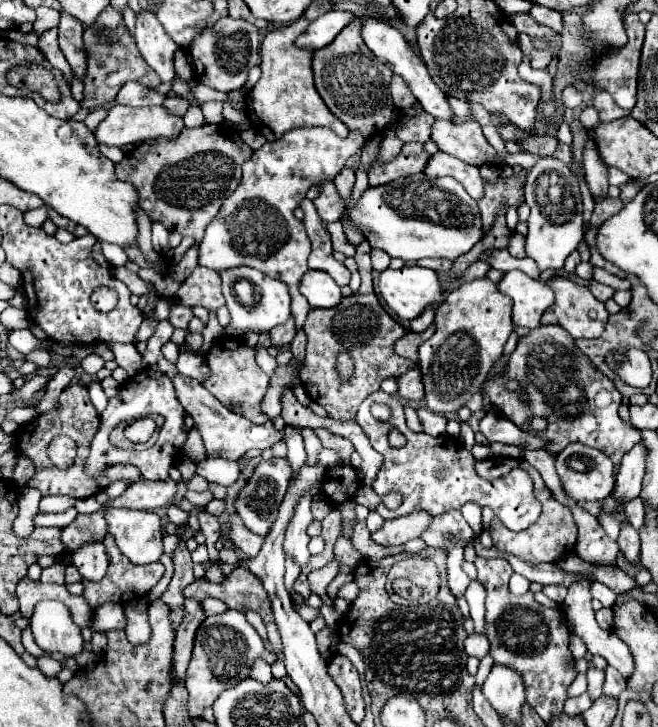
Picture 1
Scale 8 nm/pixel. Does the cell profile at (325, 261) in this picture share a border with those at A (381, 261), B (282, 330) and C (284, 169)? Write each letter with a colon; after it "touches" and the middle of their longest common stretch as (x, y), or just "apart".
A: apart
B: apart
C: touches (309, 242)

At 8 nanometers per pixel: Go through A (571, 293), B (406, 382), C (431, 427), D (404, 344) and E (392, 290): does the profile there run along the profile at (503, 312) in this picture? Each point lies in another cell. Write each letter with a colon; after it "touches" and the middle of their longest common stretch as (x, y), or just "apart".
A: apart
B: touches (421, 382)
C: touches (435, 411)
D: touches (425, 341)
E: touches (441, 305)

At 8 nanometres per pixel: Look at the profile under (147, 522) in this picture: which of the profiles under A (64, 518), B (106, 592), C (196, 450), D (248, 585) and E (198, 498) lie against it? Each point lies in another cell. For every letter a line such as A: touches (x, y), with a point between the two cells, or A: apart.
A: apart
B: touches (127, 555)
C: apart
D: apart
E: apart

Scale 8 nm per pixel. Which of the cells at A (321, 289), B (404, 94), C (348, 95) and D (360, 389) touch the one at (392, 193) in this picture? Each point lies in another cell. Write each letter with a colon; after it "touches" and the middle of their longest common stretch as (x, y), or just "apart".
A: apart
B: apart
C: apart
D: touches (368, 243)

